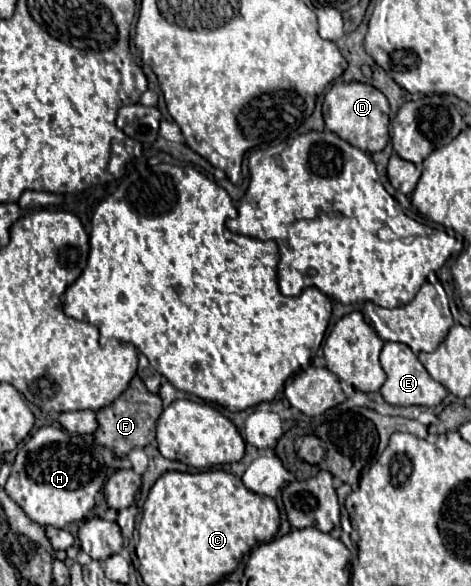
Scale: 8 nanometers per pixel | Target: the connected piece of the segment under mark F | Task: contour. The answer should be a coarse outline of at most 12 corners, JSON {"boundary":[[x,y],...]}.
{"boundary":[[140,377],[98,411],[96,443],[124,457],[156,437],[162,401]]}

